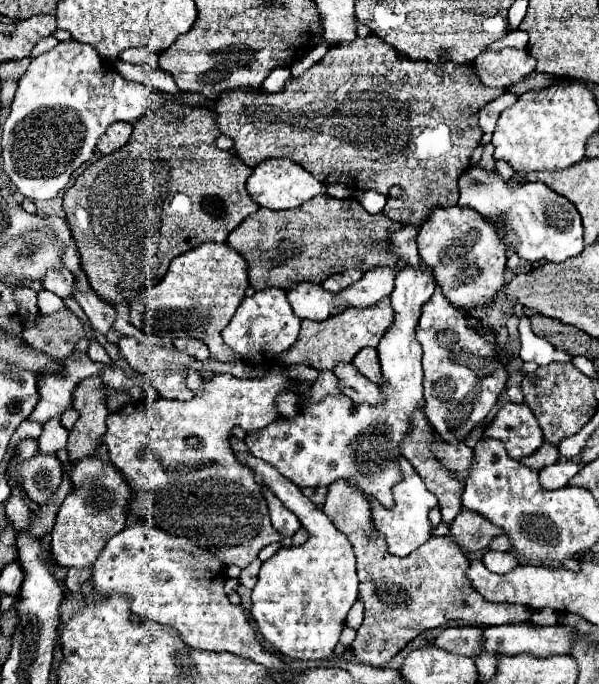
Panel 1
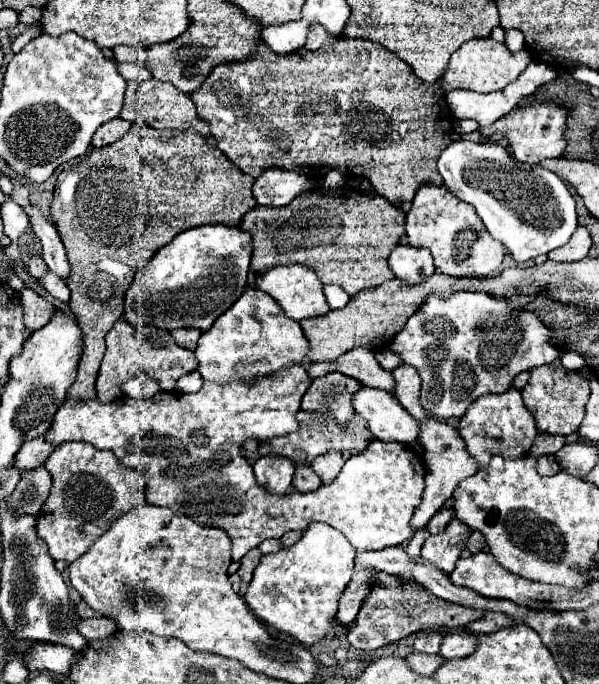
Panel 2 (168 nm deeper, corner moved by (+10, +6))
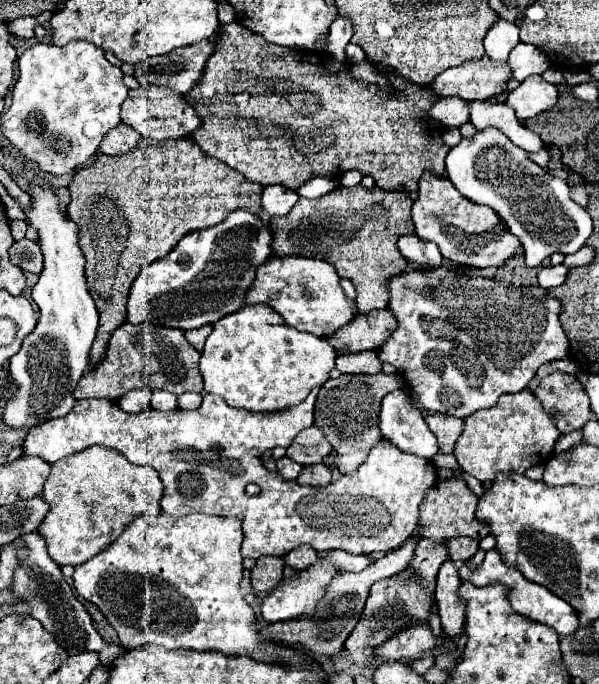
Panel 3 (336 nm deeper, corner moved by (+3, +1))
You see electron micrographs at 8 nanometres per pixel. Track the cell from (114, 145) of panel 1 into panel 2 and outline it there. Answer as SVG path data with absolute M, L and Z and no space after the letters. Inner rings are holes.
M120 117L100 125L98 131L92 137L92 147L104 147L104 145L110 145L110 143L118 141L128 131L128 127L130 127L130 123L120 119Z

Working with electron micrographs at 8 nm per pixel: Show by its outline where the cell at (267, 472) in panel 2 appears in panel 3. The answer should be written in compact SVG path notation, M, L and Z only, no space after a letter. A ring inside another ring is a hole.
M283 456L281 460L277 460L277 472L279 472L285 480L295 480L301 470L303 470L303 466L299 466L297 462L293 462L293 460L287 458L287 456Z

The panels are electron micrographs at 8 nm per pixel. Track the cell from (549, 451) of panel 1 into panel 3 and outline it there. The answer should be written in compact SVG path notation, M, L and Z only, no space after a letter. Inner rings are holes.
M575 430L575 432L569 432L569 434L561 434L557 444L555 444L555 452L565 452L565 450L573 448L575 444L581 442L581 438L583 438L581 430Z

